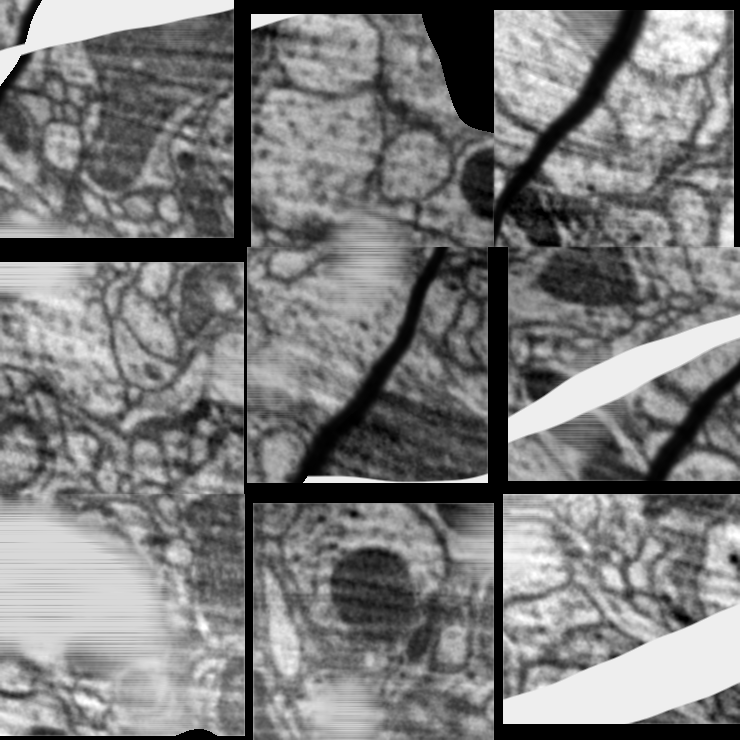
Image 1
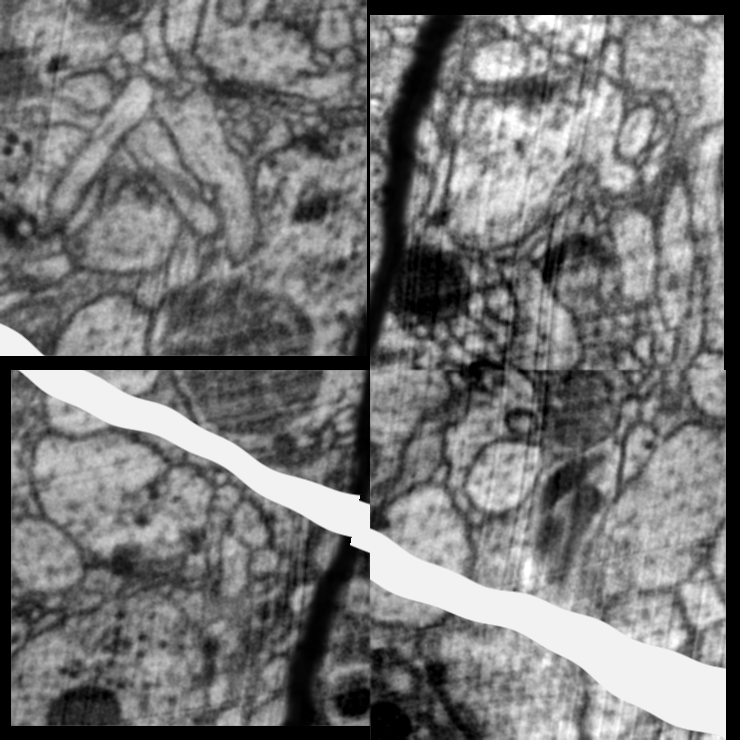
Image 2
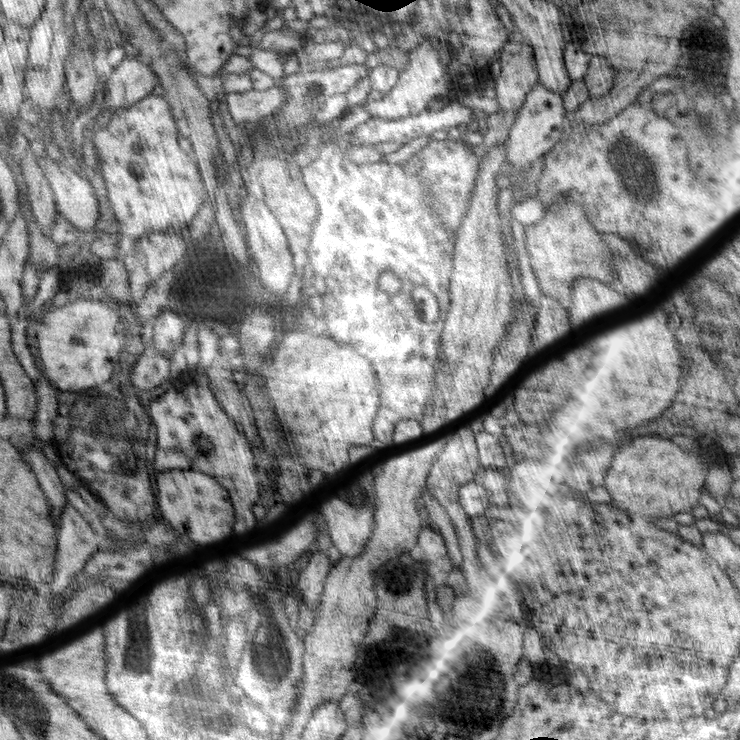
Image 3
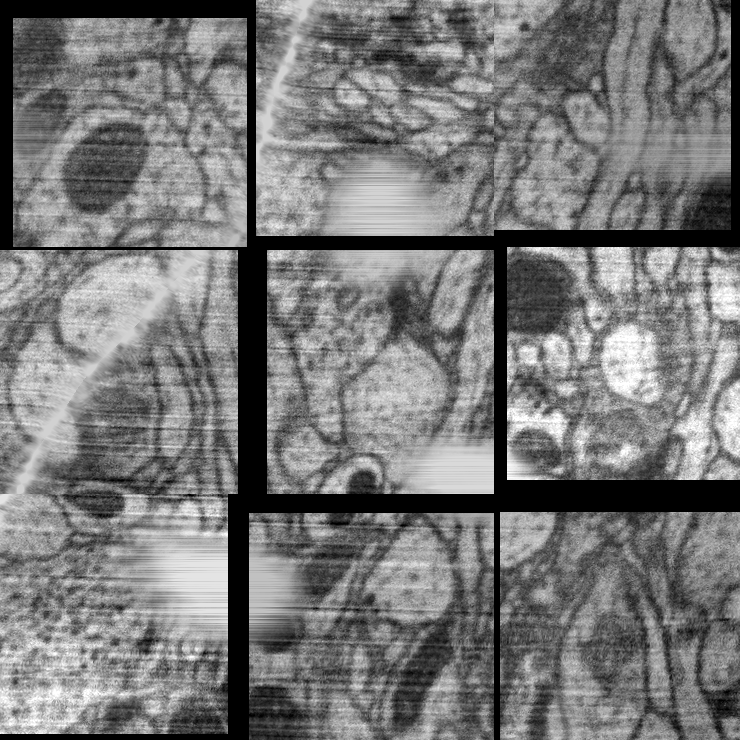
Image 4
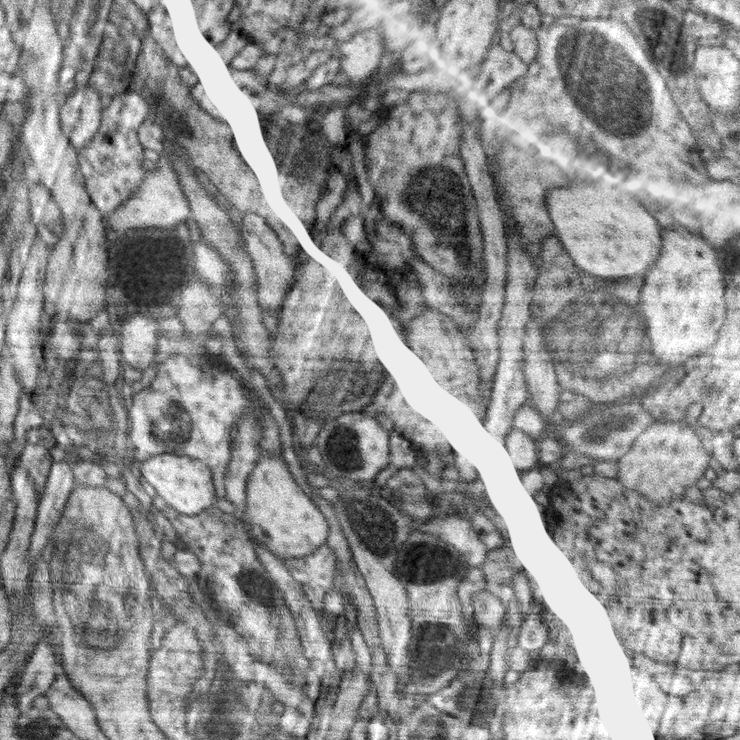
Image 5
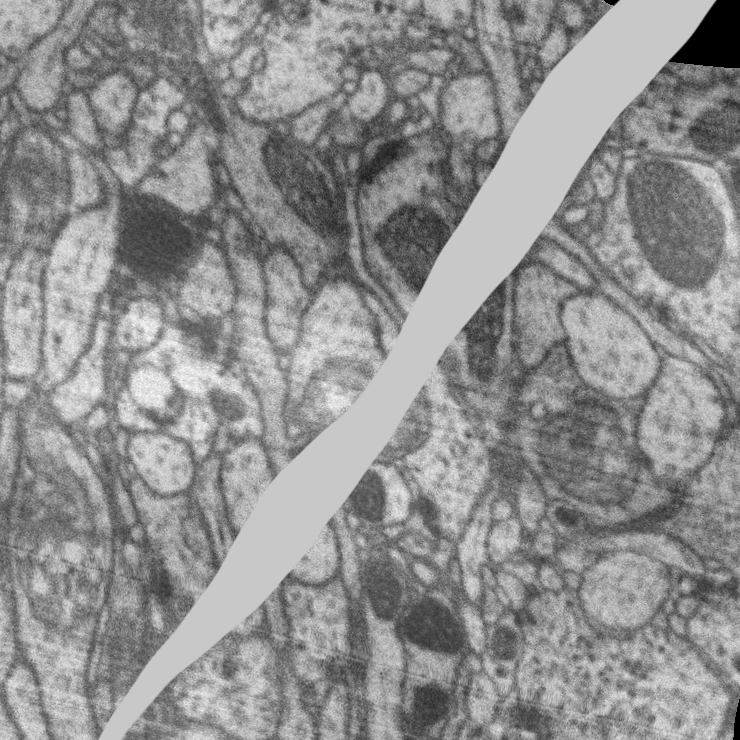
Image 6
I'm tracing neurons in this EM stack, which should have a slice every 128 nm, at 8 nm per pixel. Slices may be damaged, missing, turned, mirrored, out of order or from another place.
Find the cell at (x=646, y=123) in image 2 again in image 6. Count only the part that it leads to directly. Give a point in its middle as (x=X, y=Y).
(x=85, y=188)

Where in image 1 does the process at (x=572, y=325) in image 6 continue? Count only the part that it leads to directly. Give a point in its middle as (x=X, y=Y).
(x=325, y=42)

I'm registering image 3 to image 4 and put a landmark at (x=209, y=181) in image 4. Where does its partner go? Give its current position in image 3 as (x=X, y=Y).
(x=535, y=181)

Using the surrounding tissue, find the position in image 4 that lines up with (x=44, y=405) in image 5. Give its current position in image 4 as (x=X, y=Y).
(x=656, y=419)

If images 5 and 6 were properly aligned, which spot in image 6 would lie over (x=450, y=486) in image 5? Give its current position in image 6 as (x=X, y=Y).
(x=457, y=554)

